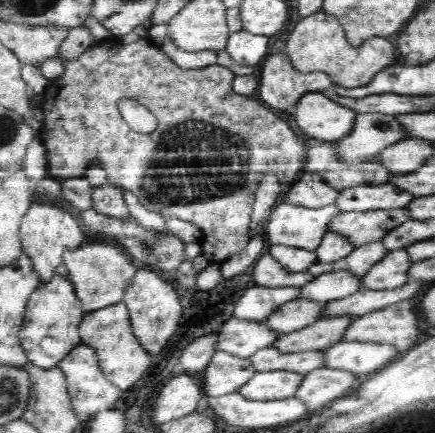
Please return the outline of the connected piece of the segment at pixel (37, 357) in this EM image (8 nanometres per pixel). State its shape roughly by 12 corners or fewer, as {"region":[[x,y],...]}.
{"region":[[67,276],[29,297],[20,345],[58,366],[83,342],[86,313]]}

